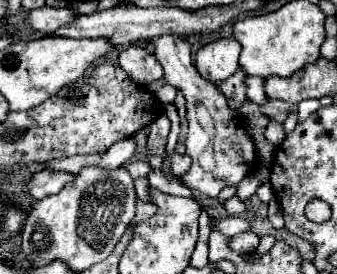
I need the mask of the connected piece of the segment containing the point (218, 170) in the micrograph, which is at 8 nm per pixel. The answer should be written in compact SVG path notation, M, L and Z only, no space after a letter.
M164 34L146 40L154 46L154 56L164 68L164 78L168 84L180 88L186 98L186 120L188 120L188 138L186 154L192 158L190 170L180 176L180 184L198 190L206 196L218 196L224 186L238 186L238 182L258 164L252 136L242 128L242 122L230 116L226 98L220 94L216 84L204 80L190 52L190 42L178 34Z

